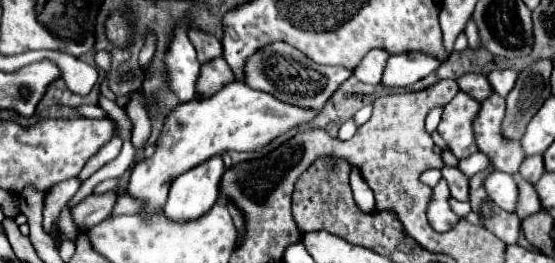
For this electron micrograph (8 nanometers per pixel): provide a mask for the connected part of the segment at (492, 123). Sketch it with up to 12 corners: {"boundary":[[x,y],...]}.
{"boundary":[[489,96],[473,120],[477,148],[513,174],[525,158],[501,130],[505,98]]}

